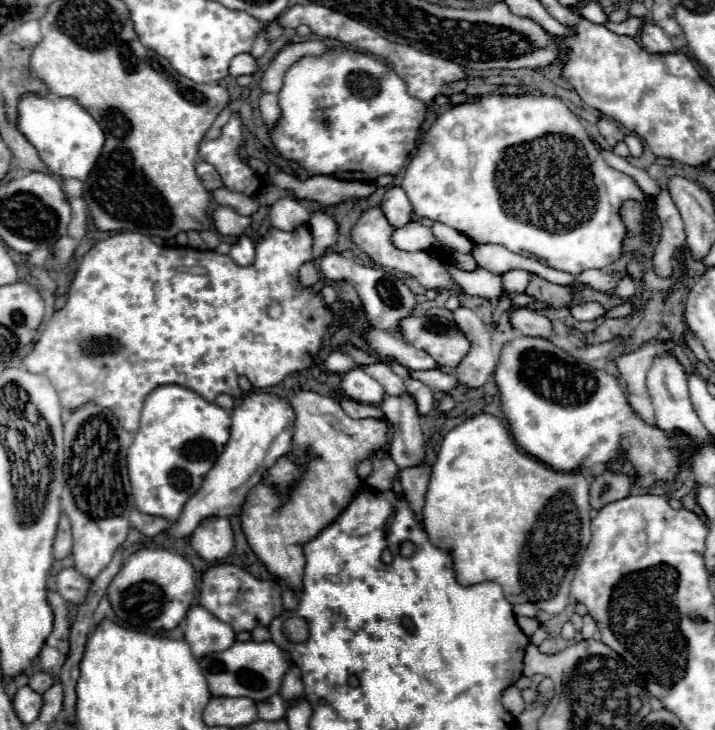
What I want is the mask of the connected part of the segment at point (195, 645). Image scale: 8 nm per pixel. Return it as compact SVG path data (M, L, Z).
M195 605L189 609L185 619L185 641L199 659L209 653L229 649L235 641L235 633L227 623L205 611L205 607Z

